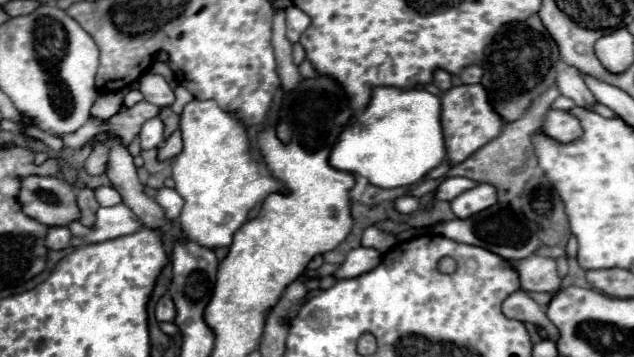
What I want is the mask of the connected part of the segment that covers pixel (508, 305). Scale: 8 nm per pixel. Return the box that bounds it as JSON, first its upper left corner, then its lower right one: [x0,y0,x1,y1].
[502,289,558,341]

